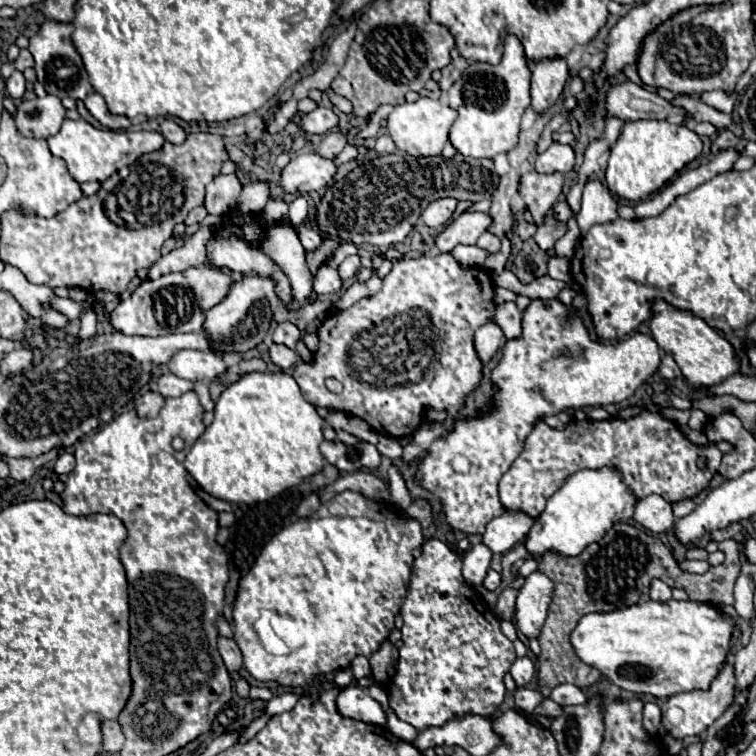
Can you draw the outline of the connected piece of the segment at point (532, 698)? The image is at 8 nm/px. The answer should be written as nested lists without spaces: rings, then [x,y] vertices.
[[[517,687],[515,691],[515,705],[517,705],[517,711],[523,713],[523,715],[531,715],[533,709],[543,701],[541,693],[539,691],[531,691],[531,689],[521,689]]]

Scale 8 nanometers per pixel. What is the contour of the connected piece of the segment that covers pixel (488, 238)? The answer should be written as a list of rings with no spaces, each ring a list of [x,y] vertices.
[[[485,231],[485,233],[479,237],[477,245],[479,245],[481,249],[487,249],[489,253],[495,253],[495,251],[501,247],[501,241],[499,241],[499,237],[497,237],[497,235],[493,235],[493,233]]]

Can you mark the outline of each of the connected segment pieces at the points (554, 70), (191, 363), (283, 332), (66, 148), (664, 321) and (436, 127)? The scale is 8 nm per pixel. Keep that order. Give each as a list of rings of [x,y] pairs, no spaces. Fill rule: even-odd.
[[[545,59],[531,67],[531,109],[543,115],[561,97],[567,81],[565,59]]]
[[[179,351],[169,361],[169,369],[173,375],[189,379],[189,381],[213,381],[219,379],[227,365],[215,353],[201,353],[201,351]]]
[[[279,323],[277,329],[275,329],[275,333],[273,333],[273,341],[275,341],[275,343],[283,343],[283,345],[287,345],[289,349],[295,349],[295,345],[297,345],[299,339],[301,339],[301,333],[299,333],[299,329],[297,329],[295,325],[291,325],[291,323]]]
[[[65,119],[61,131],[47,139],[49,149],[55,157],[61,157],[67,163],[69,175],[79,181],[99,181],[103,183],[121,167],[135,163],[141,155],[159,151],[165,145],[165,137],[157,131],[111,131],[111,129],[95,129],[85,119]]]
[[[655,301],[653,319],[651,319],[651,337],[657,345],[675,359],[685,379],[693,385],[715,385],[729,375],[735,375],[741,367],[741,361],[733,349],[733,345],[721,337],[719,331],[709,327],[703,319],[691,315],[689,311],[677,311],[665,301]]]
[[[419,97],[415,103],[403,103],[397,105],[391,115],[387,117],[387,133],[395,141],[397,149],[413,155],[413,157],[433,157],[441,155],[445,143],[449,141],[449,129],[451,123],[455,121],[457,111],[453,111],[449,105],[441,103],[439,99],[429,99],[429,97]]]

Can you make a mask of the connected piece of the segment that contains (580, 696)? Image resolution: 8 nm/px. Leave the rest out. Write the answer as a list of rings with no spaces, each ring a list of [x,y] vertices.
[[[559,685],[553,689],[551,699],[561,707],[565,707],[565,705],[585,705],[591,699],[591,695],[579,689],[577,685]]]

